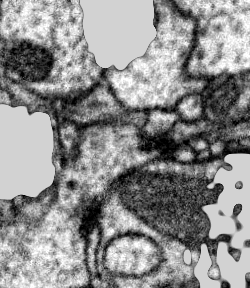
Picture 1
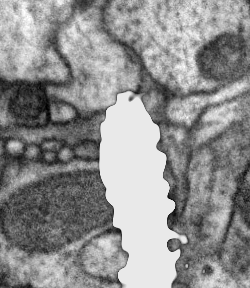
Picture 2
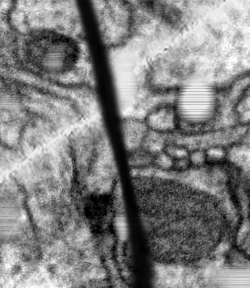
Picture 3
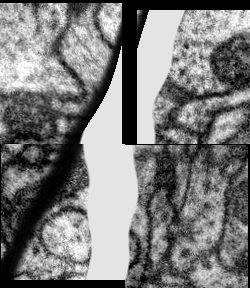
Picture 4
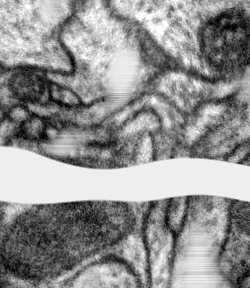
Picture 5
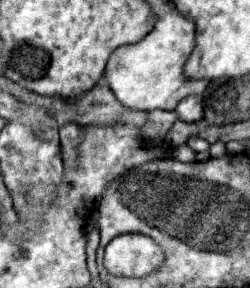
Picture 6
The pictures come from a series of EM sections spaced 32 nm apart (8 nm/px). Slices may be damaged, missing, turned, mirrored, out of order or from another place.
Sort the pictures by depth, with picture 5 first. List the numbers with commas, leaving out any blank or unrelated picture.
5, 4, 2, 3, 6, 1

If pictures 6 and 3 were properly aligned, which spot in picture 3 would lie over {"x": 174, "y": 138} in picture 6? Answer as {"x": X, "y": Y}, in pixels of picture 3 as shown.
{"x": 151, "y": 146}

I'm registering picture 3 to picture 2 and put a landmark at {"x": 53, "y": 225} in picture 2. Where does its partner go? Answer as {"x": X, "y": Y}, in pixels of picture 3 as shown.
{"x": 165, "y": 235}

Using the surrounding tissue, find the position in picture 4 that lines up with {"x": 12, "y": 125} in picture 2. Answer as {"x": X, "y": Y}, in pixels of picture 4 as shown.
{"x": 7, "y": 133}

